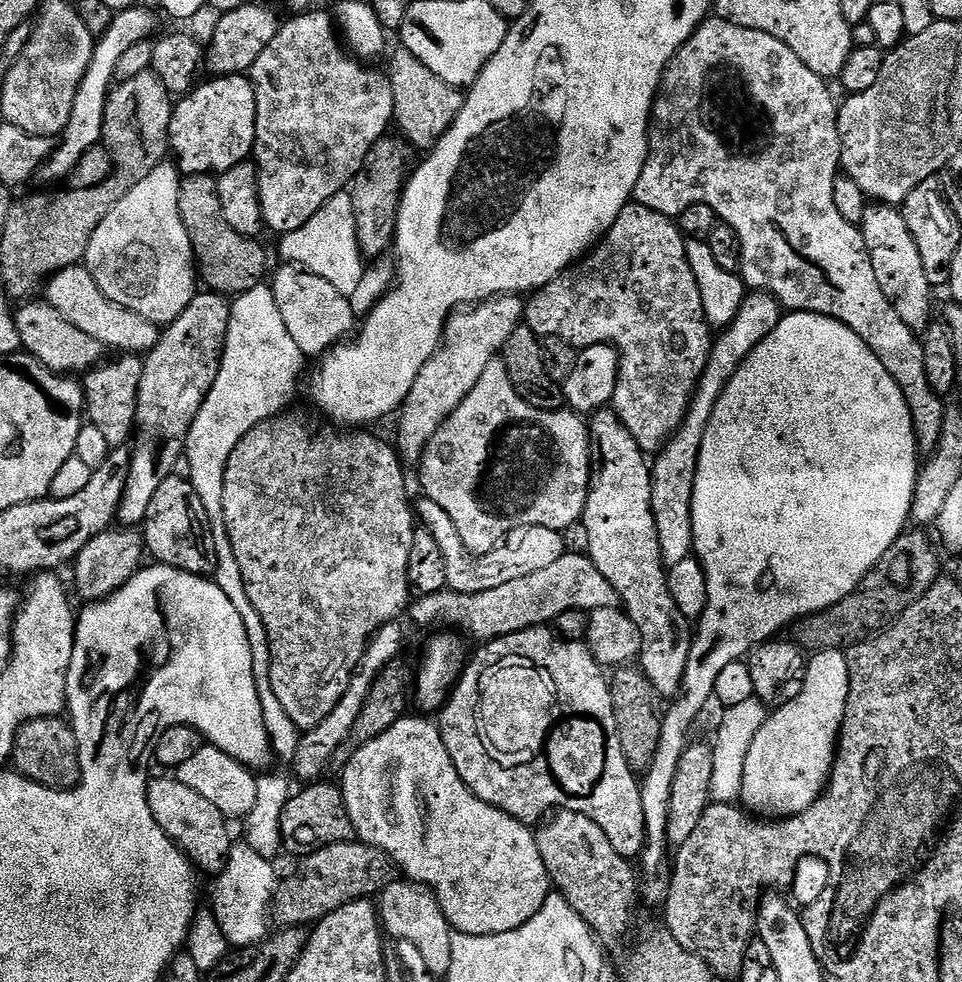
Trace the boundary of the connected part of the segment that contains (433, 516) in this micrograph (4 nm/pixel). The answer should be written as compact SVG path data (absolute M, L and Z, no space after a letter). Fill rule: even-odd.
M427 498L421 499L421 501L421 504L415 505L415 515L418 517L419 523L426 530L430 530L430 534L434 536L434 542L438 542L438 547L442 550L442 558L446 558L446 582L448 588L453 592L478 594L482 590L494 590L494 586L503 586L505 582L514 582L514 578L526 578L526 574L535 574L537 570L551 566L565 554L566 545L563 540L565 537L561 533L550 530L546 526L527 524L524 528L515 528L505 538L503 544L495 548L493 552L488 552L484 556L473 556L462 546L462 538L458 538L458 530L454 530L454 522L450 522L450 514L446 514L446 510L442 510L442 506L438 506L438 502Z

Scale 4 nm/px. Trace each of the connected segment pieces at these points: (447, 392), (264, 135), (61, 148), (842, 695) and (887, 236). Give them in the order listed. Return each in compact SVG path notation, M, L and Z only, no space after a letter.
M519 295L493 296L491 300L481 300L475 306L457 310L448 317L444 325L444 339L440 349L422 366L410 394L398 409L400 416L400 437L394 440L400 459L405 465L419 465L424 457L424 448L434 438L434 434L458 410L458 406L474 390L478 378L486 371L486 366L503 353L510 334L524 319L525 301Z
M313 10L293 15L292 20L285 19L280 25L278 34L274 34L274 42L262 50L258 62L254 62L250 73L250 79L256 95L256 147L254 149L254 163L258 174L258 186L260 187L260 205L264 215L265 225L273 228L276 234L296 231L305 226L314 214L326 206L330 198L334 198L340 192L345 191L351 185L352 179L362 170L364 159L370 154L370 150L379 140L389 135L388 127L394 124L394 90L390 86L387 75L383 71L375 72L372 66L365 66L356 56L346 51L341 37L338 35L337 25L333 17L324 10Z
M137 6L128 8L125 12L115 13L110 28L104 36L96 41L94 56L91 58L90 66L80 85L78 94L74 98L74 107L71 110L70 122L61 132L60 141L57 143L51 157L47 159L37 171L38 180L44 182L56 182L67 179L74 166L81 160L87 150L95 148L102 141L103 118L106 110L109 91L113 87L116 67L122 59L122 54L143 40L153 39L152 31L156 28L156 16L148 8Z
M826 650L825 652L817 652L808 660L808 669L806 670L806 678L802 690L798 694L798 698L794 698L790 702L786 702L786 706L775 709L765 720L762 730L758 730L758 734L754 734L754 742L750 742L750 754L746 754L746 766L742 774L742 790L740 791L739 803L743 805L749 813L755 814L760 818L783 818L796 816L799 812L804 812L813 804L816 799L824 793L828 783L828 777L832 774L832 763L836 760L836 745L840 738L840 727L844 721L846 714L846 702L850 694L850 674L848 673L848 657L840 650Z
M869 203L858 227L864 236L866 250L870 254L870 266L874 266L878 286L882 286L882 294L886 294L886 299L890 306L894 306L898 318L902 318L902 322L906 322L912 332L925 333L934 320L934 289L930 278L926 278L926 269L922 267L922 254L918 254L918 245L915 244L910 229L906 227L903 211L891 204Z

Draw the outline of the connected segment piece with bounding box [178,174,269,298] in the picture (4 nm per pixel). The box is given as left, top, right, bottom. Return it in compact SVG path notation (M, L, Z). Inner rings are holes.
M215 175L184 176L180 181L178 210L182 226L186 226L186 234L190 234L196 270L205 289L235 298L246 290L254 290L259 284L265 283L269 275L268 256L259 244L259 239L238 234L238 230L233 230L227 224L226 217L222 214L222 202L218 202L218 179Z

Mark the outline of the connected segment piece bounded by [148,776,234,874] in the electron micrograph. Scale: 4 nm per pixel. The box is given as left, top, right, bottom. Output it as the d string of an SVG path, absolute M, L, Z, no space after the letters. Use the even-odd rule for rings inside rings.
M164 776L158 777L157 780L156 777L149 779L148 805L150 814L154 814L154 822L162 826L166 835L179 846L180 851L201 873L220 874L225 871L234 836L228 833L229 821L222 814L222 810L218 810L218 806L202 798L202 794L190 790L190 786L182 786L182 782L178 782L175 778L168 777L167 780Z

